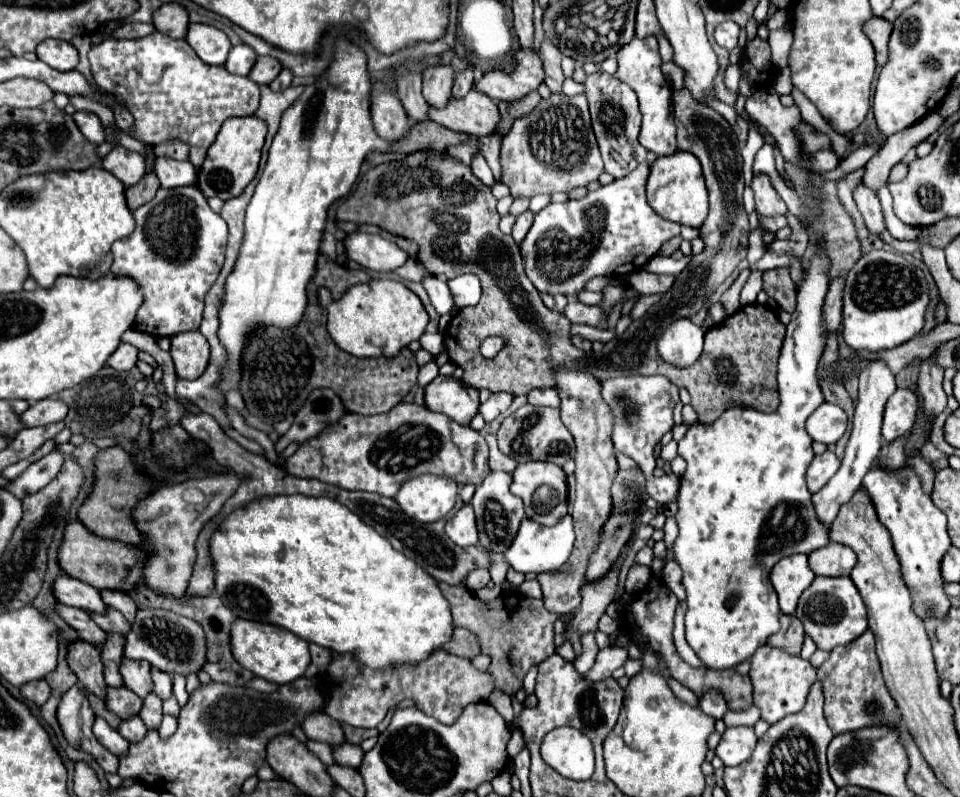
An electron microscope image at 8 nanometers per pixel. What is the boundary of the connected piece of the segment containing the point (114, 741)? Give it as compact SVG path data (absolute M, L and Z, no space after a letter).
M97 718L95 724L93 724L93 734L95 738L109 750L113 752L115 756L125 756L127 754L127 746L129 742L123 740L123 736L119 736L119 732L115 732L103 718Z

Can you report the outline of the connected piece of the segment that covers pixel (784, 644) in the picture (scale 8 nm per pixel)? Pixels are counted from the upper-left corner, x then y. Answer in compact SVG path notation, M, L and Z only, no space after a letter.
M781 614L781 630L777 634L773 634L767 644L775 646L791 656L799 656L801 652L801 644L803 644L805 632L803 632L803 624L795 618L795 616L785 616Z

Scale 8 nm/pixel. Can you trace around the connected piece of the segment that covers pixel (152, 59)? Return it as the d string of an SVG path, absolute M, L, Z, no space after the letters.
M153 32L137 40L115 40L107 38L89 50L91 72L103 90L115 96L135 118L131 136L147 146L157 146L167 140L183 140L189 146L209 148L227 118L253 116L259 108L259 86L245 76L229 74L223 66L209 66L201 62L195 50L185 40L173 40L167 34Z

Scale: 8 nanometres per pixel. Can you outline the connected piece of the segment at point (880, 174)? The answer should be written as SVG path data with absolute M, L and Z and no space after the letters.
M931 112L911 126L889 136L887 144L867 162L863 184L879 192L889 178L891 168L926 137L936 132L943 124L943 118L936 112Z

